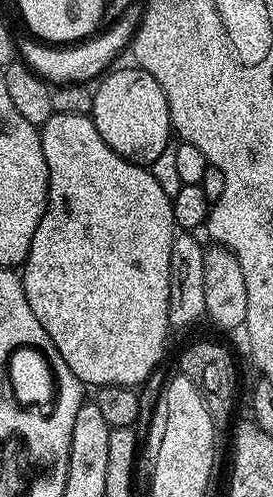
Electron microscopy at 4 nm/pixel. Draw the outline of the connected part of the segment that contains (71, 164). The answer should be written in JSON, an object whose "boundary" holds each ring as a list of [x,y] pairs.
{"boundary":[[[52,113],[51,118],[39,129],[41,151],[45,151],[45,167],[47,168],[47,210],[37,223],[37,231],[33,235],[33,243],[29,247],[27,260],[21,266],[25,299],[29,299],[29,307],[33,307],[33,315],[37,315],[37,323],[45,327],[45,335],[53,339],[53,347],[61,351],[61,359],[69,363],[69,371],[77,380],[87,387],[100,385],[142,386],[155,369],[160,368],[163,348],[167,345],[167,332],[172,328],[169,323],[169,287],[171,286],[171,268],[169,259],[173,251],[173,239],[176,235],[173,207],[169,195],[161,191],[157,179],[153,179],[150,168],[135,165],[126,161],[105,139],[101,139],[101,131],[85,115],[61,115]]]}

